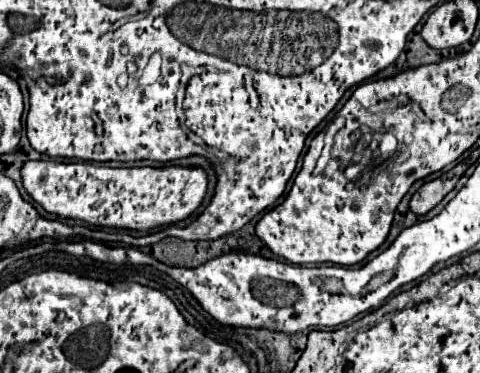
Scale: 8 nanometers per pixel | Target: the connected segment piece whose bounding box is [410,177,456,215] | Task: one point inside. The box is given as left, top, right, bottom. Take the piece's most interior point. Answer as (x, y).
(432, 192)

